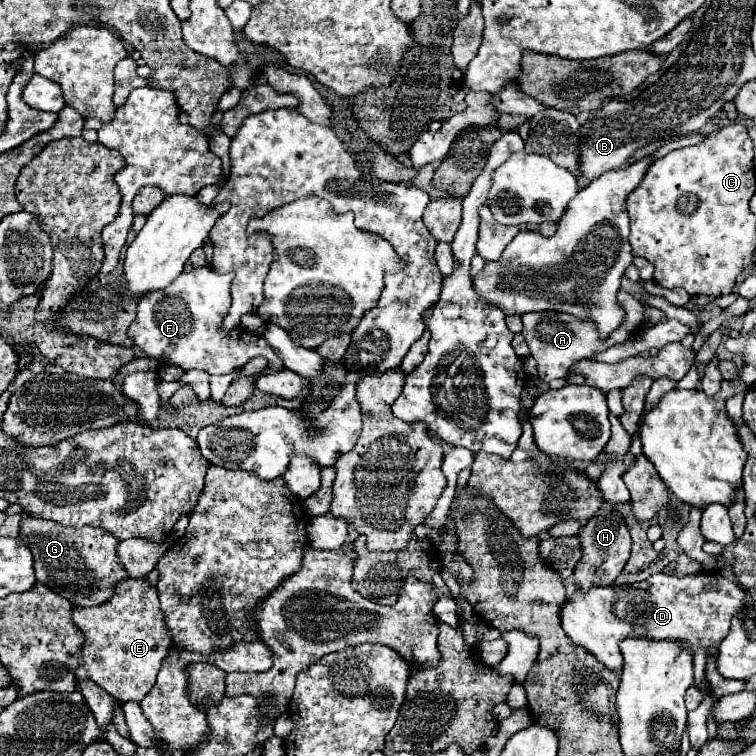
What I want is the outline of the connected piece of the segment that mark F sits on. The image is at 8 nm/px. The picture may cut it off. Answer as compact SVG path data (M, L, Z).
M193 268L191 272L181 272L181 276L177 276L167 288L147 292L139 300L137 320L129 328L129 338L147 356L167 356L169 366L179 366L183 370L227 374L255 356L267 358L273 372L281 370L283 362L275 356L275 350L267 344L267 340L263 340L263 336L257 338L241 328L219 328L231 308L231 280L231 274L219 274L211 268Z

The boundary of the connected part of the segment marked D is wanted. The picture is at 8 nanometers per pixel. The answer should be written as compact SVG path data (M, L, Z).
M659 572L637 584L593 586L589 592L577 590L561 606L561 626L575 644L581 644L589 652L593 652L601 664L605 664L609 670L615 670L615 672L619 672L623 666L623 656L619 652L619 640L623 640L623 636L651 636L651 640L671 638L671 640L689 642L693 648L717 646L729 632L731 616L739 612L739 608L743 608L745 592L735 582L721 576L719 576L719 588L713 590L715 586L713 574L719 574L719 572L697 572L695 576L683 576L683 578L667 576Z

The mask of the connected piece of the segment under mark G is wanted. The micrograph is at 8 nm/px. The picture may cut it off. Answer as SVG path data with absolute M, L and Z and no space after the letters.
M21 514L19 540L23 540L33 554L35 578L49 586L53 592L67 598L73 606L95 606L107 602L113 594L115 582L129 576L115 554L119 540L103 528L67 528L51 520Z

